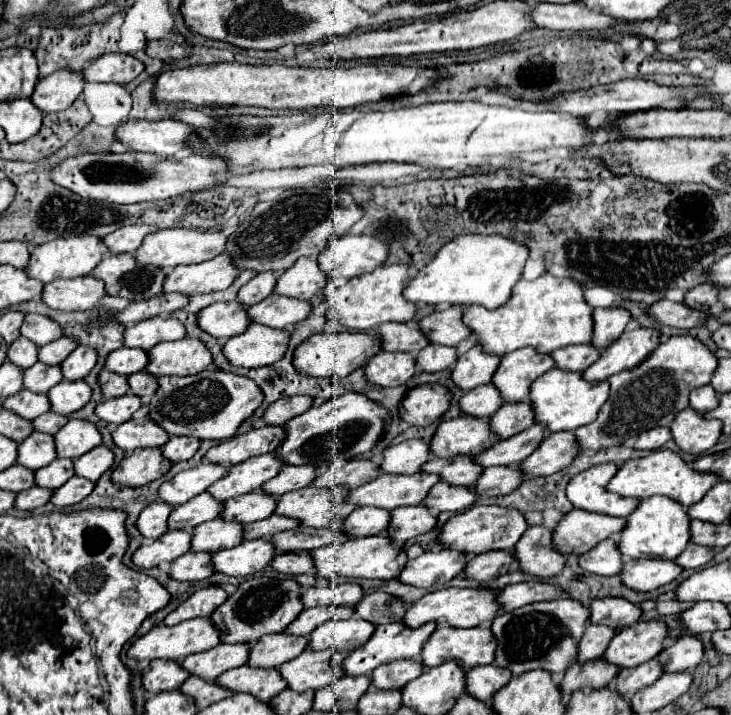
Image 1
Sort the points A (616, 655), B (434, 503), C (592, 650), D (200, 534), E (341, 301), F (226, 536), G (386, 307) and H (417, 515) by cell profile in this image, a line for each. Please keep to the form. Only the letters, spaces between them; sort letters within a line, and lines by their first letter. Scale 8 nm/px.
A
B
C
D F
E G
H

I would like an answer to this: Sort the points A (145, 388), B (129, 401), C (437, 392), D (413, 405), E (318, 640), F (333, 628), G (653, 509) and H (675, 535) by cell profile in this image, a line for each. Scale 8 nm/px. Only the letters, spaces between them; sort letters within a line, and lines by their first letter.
A
B
C D
E F
G H

